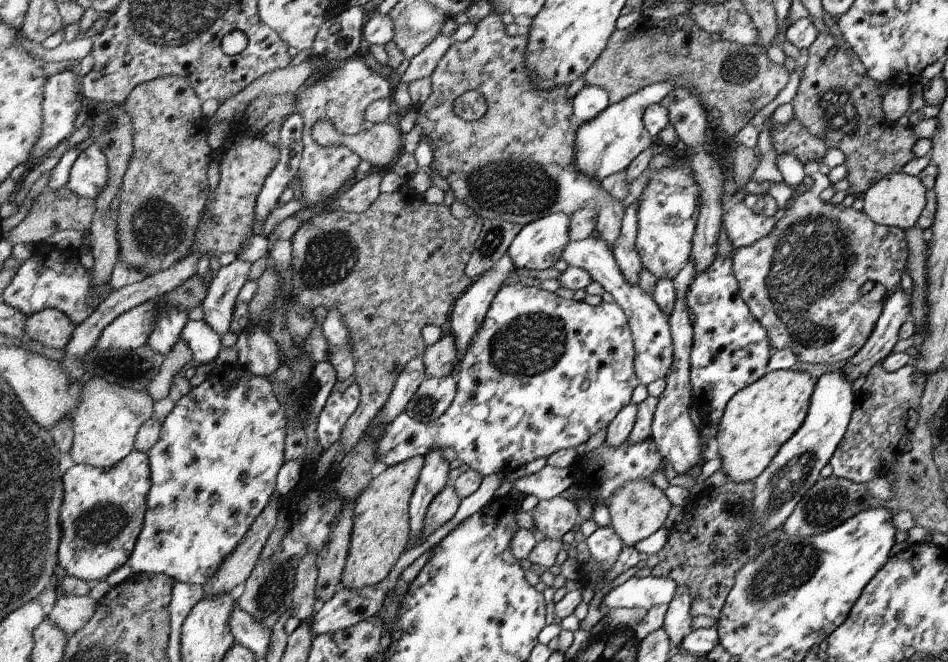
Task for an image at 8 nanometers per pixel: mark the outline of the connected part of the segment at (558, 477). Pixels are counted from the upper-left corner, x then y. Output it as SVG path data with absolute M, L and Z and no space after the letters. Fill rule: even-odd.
M545 465L530 476L518 478L512 488L522 495L534 494L539 500L551 499L566 494L566 489L574 482L571 467Z

